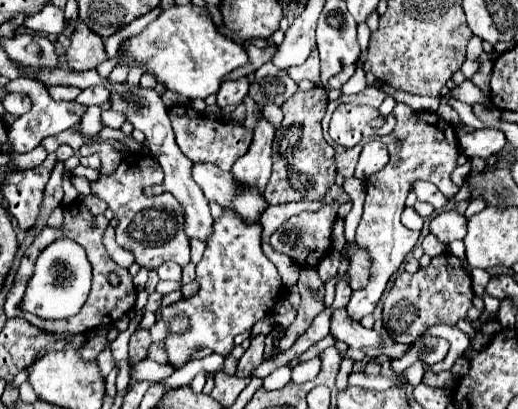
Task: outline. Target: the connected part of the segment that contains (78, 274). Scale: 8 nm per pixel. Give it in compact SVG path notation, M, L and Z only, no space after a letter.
M57 239L41 251L35 261L33 277L27 283L23 297L23 311L35 313L43 319L67 319L75 315L89 297L91 289L91 263L83 247L71 239Z

